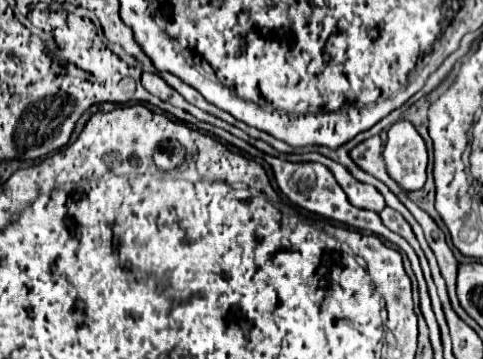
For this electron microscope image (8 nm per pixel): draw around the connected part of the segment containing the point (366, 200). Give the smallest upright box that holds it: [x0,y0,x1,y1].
[285,152,385,212]

